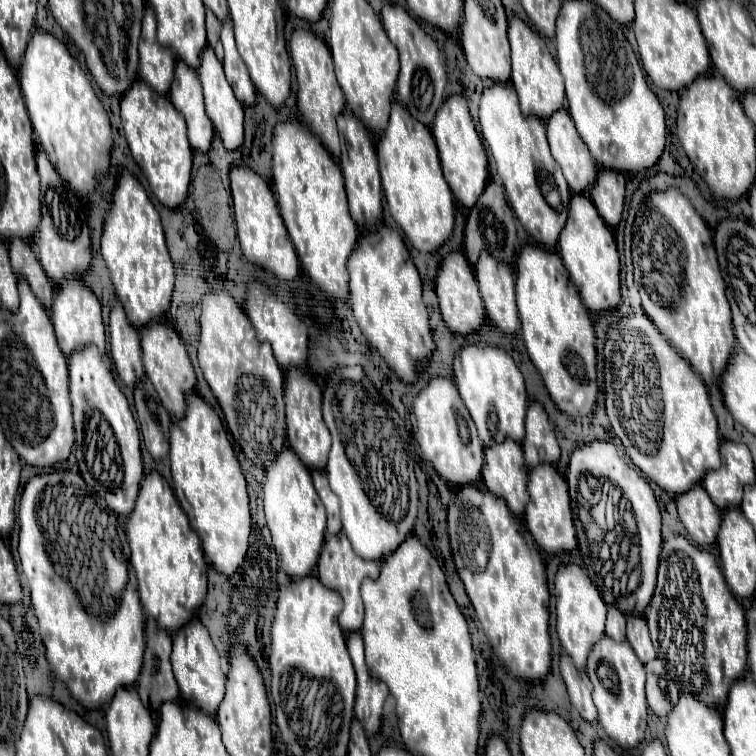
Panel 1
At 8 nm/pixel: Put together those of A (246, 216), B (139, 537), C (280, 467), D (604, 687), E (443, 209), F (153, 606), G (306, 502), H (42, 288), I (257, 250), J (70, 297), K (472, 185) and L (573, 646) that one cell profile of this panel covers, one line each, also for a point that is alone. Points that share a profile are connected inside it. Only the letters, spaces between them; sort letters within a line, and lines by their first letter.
A I
B F
C G
D
E
H
J
K
L

